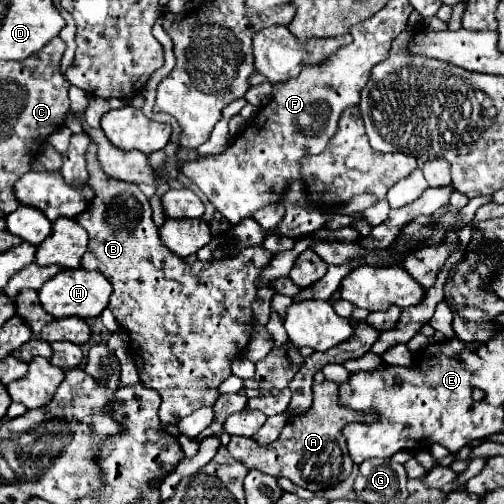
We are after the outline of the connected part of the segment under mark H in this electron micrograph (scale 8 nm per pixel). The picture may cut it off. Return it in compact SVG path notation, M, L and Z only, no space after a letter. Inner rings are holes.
M82 268L76 270L62 270L58 272L44 288L40 288L40 304L42 308L52 314L54 318L66 318L66 316L80 316L80 318L96 318L102 314L102 310L108 306L108 298L112 294L112 284L100 276L100 272L88 272Z

